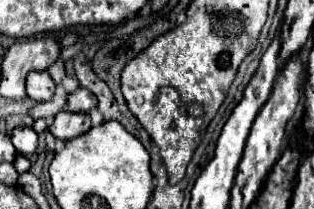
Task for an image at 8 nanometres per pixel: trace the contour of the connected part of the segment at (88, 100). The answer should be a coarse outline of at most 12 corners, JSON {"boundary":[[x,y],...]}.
{"boundary":[[78,87],[68,95],[66,109],[88,113],[96,107],[94,93]]}

